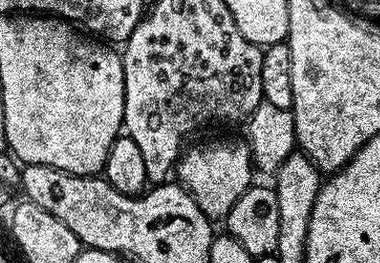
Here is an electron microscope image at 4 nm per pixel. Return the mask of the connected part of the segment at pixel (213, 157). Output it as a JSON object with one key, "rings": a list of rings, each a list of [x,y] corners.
{"rings":[[[243,139],[224,140],[221,144],[204,144],[201,148],[191,148],[181,155],[174,169],[179,183],[184,185],[184,189],[208,217],[227,217],[234,202],[238,202],[238,198],[242,198],[242,194],[253,187],[254,165],[250,148]]]}

